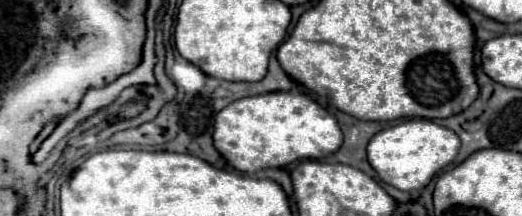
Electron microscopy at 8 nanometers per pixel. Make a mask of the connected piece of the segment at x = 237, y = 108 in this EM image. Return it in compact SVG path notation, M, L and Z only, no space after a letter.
M294 90L243 97L215 117L215 149L241 173L267 167L287 167L299 159L323 159L343 143L337 119L317 101Z

